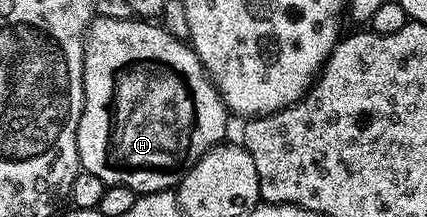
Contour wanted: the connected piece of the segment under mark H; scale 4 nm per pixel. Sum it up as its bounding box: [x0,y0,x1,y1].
[78,17,228,195]

